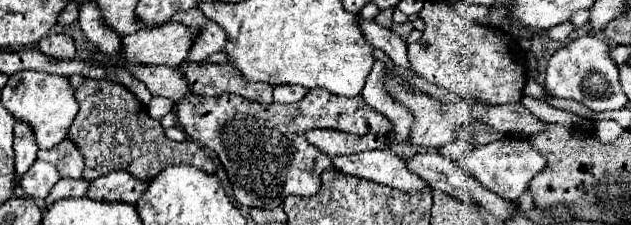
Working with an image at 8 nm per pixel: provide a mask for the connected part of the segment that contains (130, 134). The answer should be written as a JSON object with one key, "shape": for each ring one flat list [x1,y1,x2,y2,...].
{"shape":[[86,78,78,86,78,102,80,112,70,126,68,140,72,140,82,148,82,154,86,158,84,170,86,180,96,180,114,170,126,170,132,176,150,182,164,168,174,164,190,164,202,172,214,174,216,164,198,142,194,140,174,142,166,138,160,122,152,120,146,114,144,106,122,84]]}

